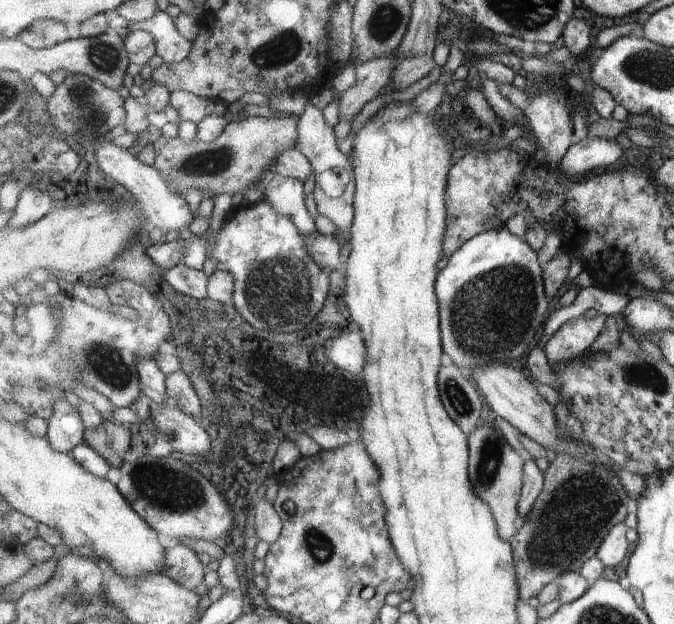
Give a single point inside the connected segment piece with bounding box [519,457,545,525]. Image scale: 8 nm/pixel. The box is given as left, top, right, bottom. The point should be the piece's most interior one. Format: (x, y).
(534, 481)

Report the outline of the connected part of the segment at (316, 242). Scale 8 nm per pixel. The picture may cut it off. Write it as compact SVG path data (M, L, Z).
M303 234L307 250L314 255L314 259L325 271L339 270L341 268L341 244L338 236L322 234Z

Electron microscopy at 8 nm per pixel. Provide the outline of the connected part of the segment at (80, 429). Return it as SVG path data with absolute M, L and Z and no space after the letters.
M59 400L46 432L55 450L71 454L85 440L86 428L81 413L67 400Z

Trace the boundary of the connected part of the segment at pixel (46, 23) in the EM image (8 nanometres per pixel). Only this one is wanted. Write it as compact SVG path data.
M49 18L33 22L27 30L23 30L17 37L27 46L35 49L45 49L56 44L63 44L71 38L69 30L63 22L49 20Z

